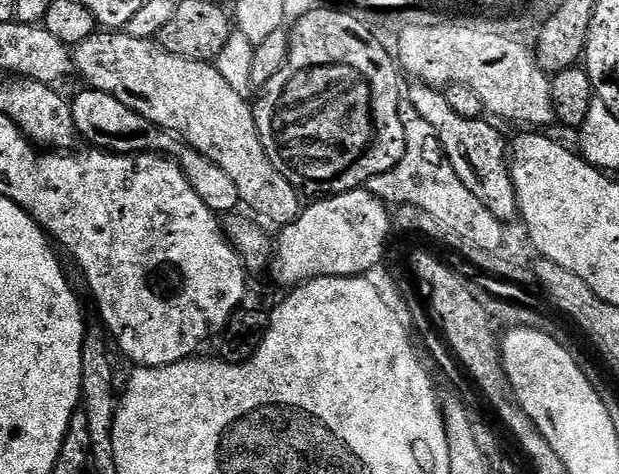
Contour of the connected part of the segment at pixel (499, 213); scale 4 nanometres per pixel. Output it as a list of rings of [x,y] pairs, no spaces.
[[[412,84],[412,87],[407,87],[406,90],[406,100],[410,104],[414,104],[414,108],[418,108],[418,112],[426,119],[426,124],[430,124],[430,128],[434,128],[434,132],[439,136],[440,143],[442,144],[442,148],[444,149],[444,155],[450,160],[450,164],[454,168],[454,172],[458,172],[458,180],[462,180],[462,184],[466,184],[466,188],[470,188],[470,192],[474,192],[474,196],[478,196],[478,200],[482,200],[482,204],[486,204],[486,208],[490,208],[490,212],[494,212],[494,216],[498,221],[503,222],[505,224],[511,223],[510,220],[513,217],[514,219],[518,214],[518,200],[516,199],[516,193],[514,192],[514,184],[512,183],[512,171],[510,169],[510,162],[506,155],[509,153],[510,146],[506,141],[504,143],[504,138],[500,135],[500,130],[493,124],[491,121],[484,122],[485,120],[481,120],[480,118],[463,118],[462,116],[458,116],[458,112],[450,112],[450,100],[446,100],[446,96],[443,92],[441,92],[437,87],[434,86],[425,86],[423,84]]]

